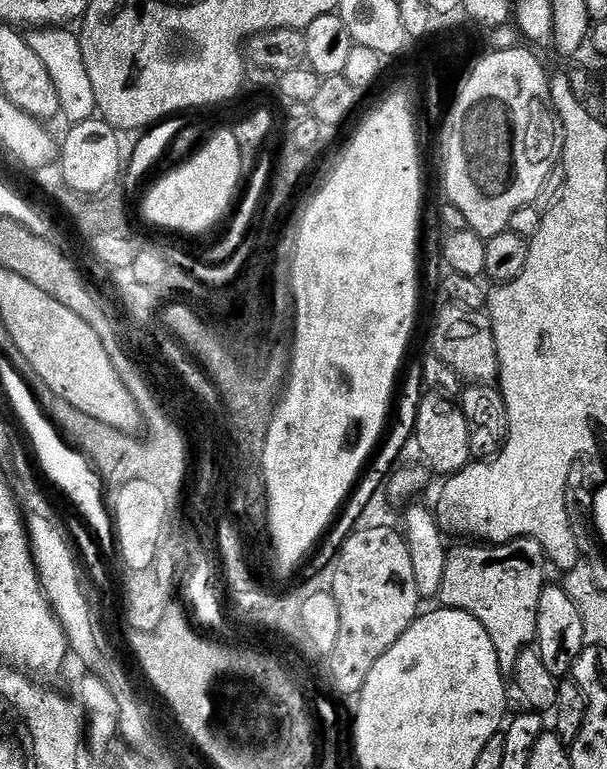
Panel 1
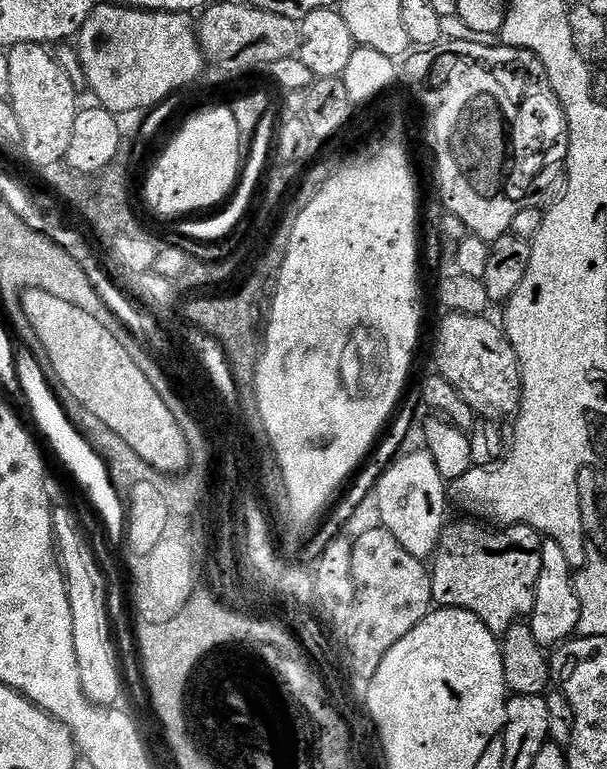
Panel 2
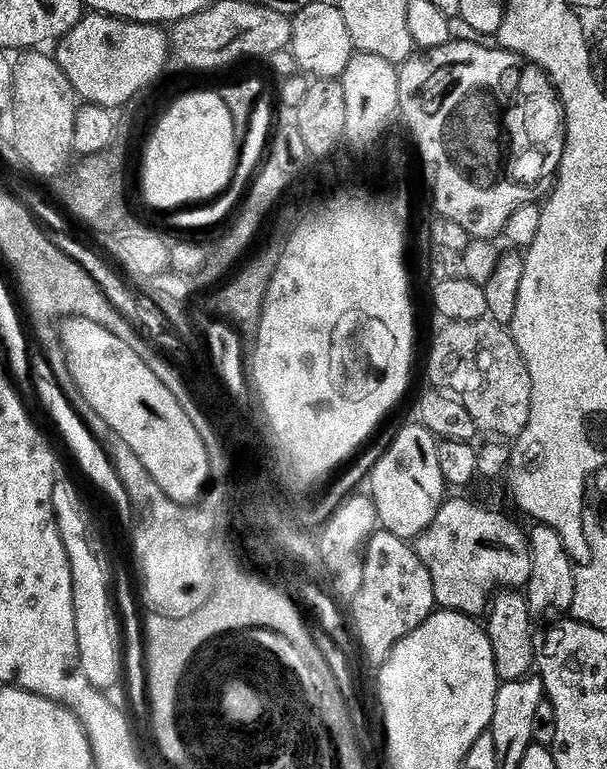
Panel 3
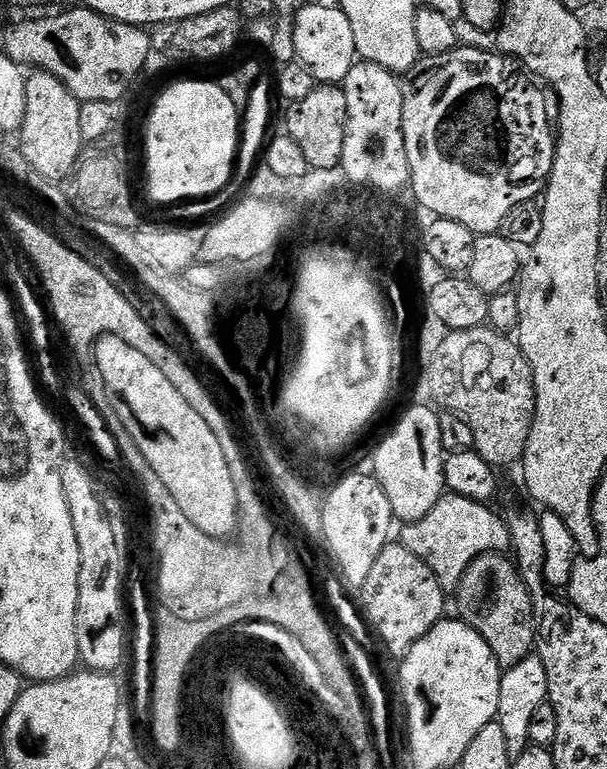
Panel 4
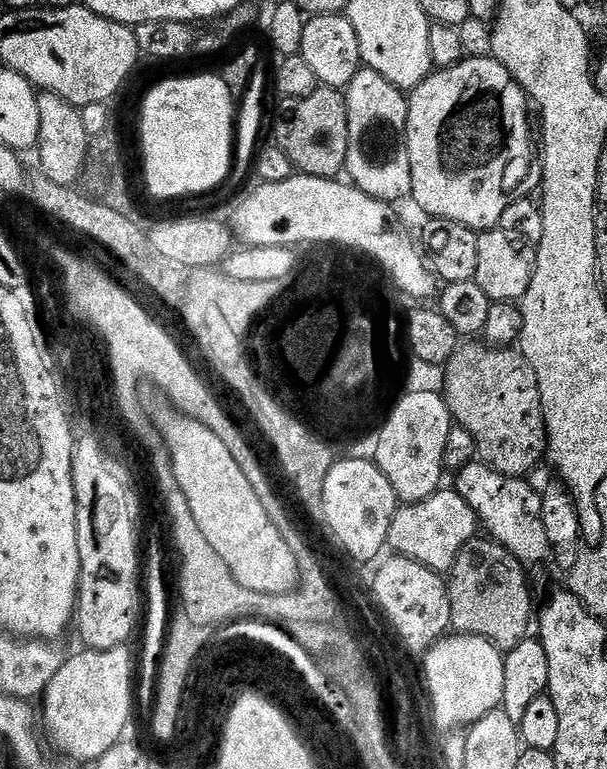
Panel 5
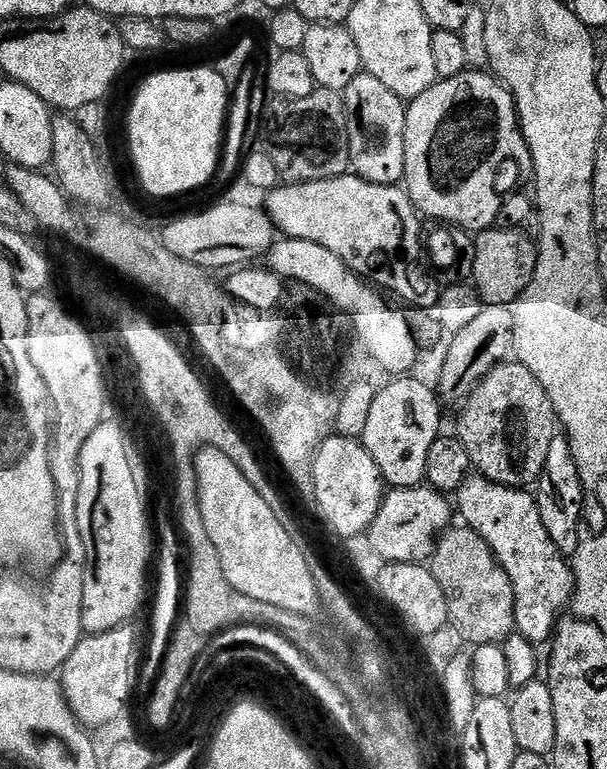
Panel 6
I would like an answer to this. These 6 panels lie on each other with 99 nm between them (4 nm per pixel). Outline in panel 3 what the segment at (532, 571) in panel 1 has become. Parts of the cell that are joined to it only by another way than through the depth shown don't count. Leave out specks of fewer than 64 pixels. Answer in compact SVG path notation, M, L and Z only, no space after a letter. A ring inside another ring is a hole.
M445 499L436 511L431 526L417 536L414 547L418 558L426 562L430 578L434 582L434 598L444 610L463 612L465 616L479 617L489 607L493 596L501 590L520 590L525 587L532 570L532 546L527 531L523 532L514 521L492 508L483 508L472 500Z

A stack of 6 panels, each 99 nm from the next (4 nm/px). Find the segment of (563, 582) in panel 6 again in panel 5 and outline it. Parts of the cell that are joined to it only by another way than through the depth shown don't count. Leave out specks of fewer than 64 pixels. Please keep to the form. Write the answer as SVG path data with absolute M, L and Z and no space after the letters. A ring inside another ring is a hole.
M473 462L455 473L454 491L466 498L474 510L477 521L491 539L497 540L502 547L510 550L518 562L529 569L539 564L549 563L552 547L546 538L546 526L542 526L541 493L527 483L527 479L507 476L494 470L483 462Z

